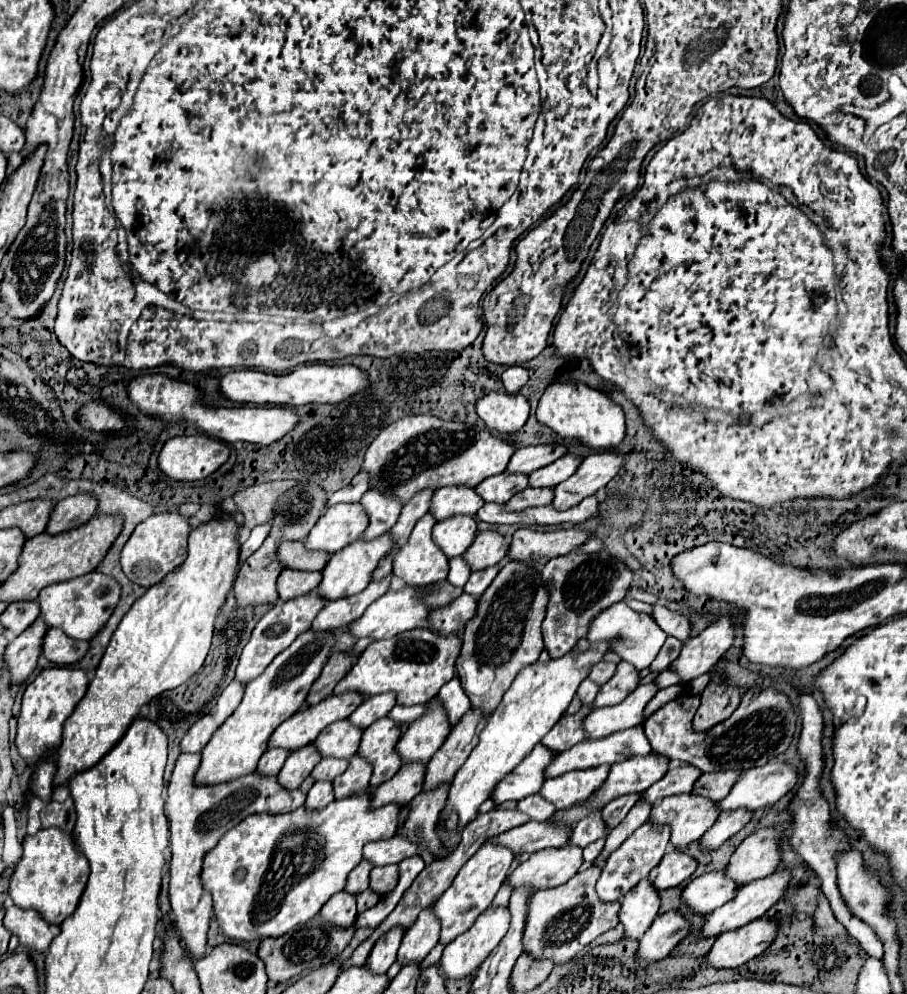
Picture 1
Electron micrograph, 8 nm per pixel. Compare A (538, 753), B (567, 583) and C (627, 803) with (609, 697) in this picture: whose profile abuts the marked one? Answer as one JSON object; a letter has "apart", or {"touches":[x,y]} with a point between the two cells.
{"A":"apart","B":"apart","C":"apart"}

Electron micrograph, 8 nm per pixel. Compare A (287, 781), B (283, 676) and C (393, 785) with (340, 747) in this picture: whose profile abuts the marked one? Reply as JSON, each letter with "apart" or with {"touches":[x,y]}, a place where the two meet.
{"A":{"touches":[316,750]},"B":"apart","C":"apart"}

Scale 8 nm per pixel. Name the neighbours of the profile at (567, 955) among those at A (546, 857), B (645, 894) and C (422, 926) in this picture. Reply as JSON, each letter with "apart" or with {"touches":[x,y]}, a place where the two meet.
{"A":{"touches":[559,885]},"B":{"touches":[618,912]},"C":"apart"}

